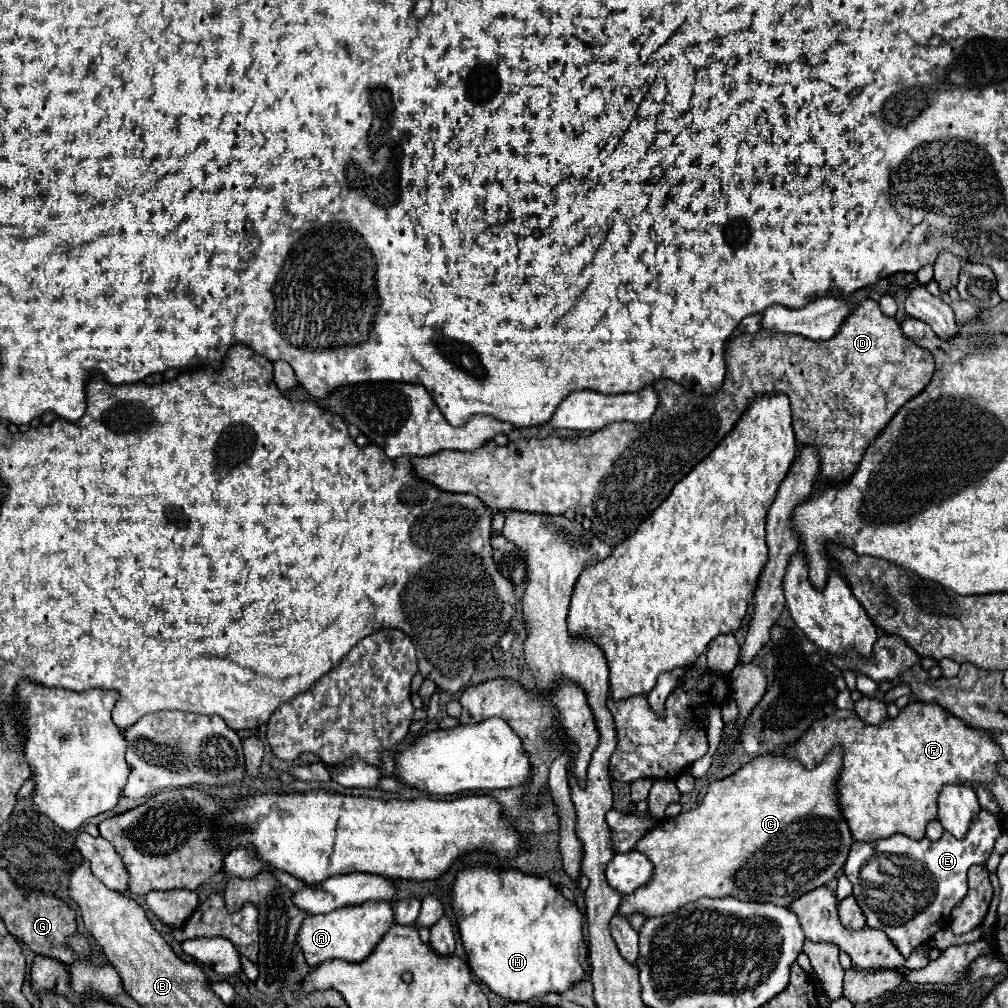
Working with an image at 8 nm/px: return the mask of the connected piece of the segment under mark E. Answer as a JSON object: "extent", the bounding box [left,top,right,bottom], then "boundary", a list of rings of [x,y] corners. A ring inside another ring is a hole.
{"extent":[844,809,1004,957],"boundary":[[[980,809],[972,819],[968,833],[962,839],[952,837],[948,831],[938,841],[908,839],[896,833],[890,837],[890,855],[878,853],[874,843],[854,843],[844,863],[844,875],[854,885],[854,897],[866,917],[866,925],[882,929],[896,949],[910,957],[910,953],[934,937],[936,931],[948,925],[950,911],[960,903],[968,891],[966,873],[974,863],[986,863],[996,837],[1004,831],[1000,817]],[[870,887],[876,887],[884,897],[870,897]]]}

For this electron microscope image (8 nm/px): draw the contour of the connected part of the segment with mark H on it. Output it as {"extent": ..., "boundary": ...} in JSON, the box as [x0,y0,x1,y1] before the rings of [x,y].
{"extent":[450,865,588,1001],"boundary":[[[470,865],[456,873],[450,905],[458,917],[456,925],[472,973],[506,1001],[528,1001],[552,991],[564,993],[586,975],[588,951],[582,933],[584,915],[550,883],[550,879],[526,875],[518,869]]]}

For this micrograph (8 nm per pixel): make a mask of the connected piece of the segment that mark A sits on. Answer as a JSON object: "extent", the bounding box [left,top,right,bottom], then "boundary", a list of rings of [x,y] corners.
{"extent":[298,901,394,967],"boundary":[[[366,901],[362,905],[348,905],[344,909],[334,909],[324,915],[310,915],[302,921],[298,929],[298,945],[310,967],[316,967],[328,959],[344,961],[364,961],[368,953],[378,945],[380,937],[392,927],[394,911],[388,901]]]}

